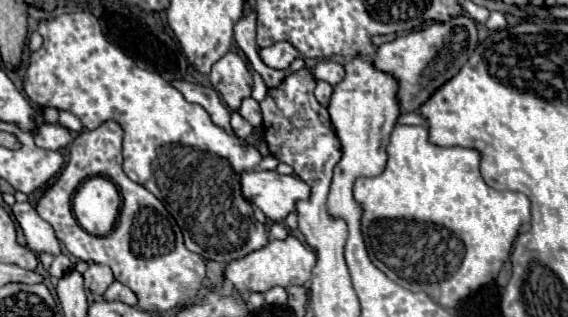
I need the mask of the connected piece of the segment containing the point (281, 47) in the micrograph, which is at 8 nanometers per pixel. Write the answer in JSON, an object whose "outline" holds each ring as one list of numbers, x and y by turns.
{"outline":[[278,42,274,46,260,50,262,62,274,70,286,70,296,56,298,56,298,50,294,46,290,46,288,42]]}

